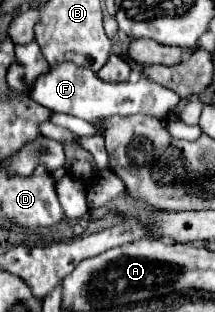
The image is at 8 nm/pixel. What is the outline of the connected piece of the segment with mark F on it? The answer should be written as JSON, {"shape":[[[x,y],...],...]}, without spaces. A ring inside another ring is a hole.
{"shape":[[[61,63],[61,65],[51,67],[51,71],[47,75],[43,75],[35,81],[29,97],[55,113],[75,115],[89,123],[99,123],[99,121],[105,121],[115,115],[119,115],[119,117],[147,115],[147,117],[157,117],[163,121],[181,101],[177,97],[177,93],[157,85],[155,81],[149,81],[149,77],[141,77],[135,83],[131,83],[131,81],[107,83],[107,81],[101,81],[91,69],[79,67],[75,63]]]}

